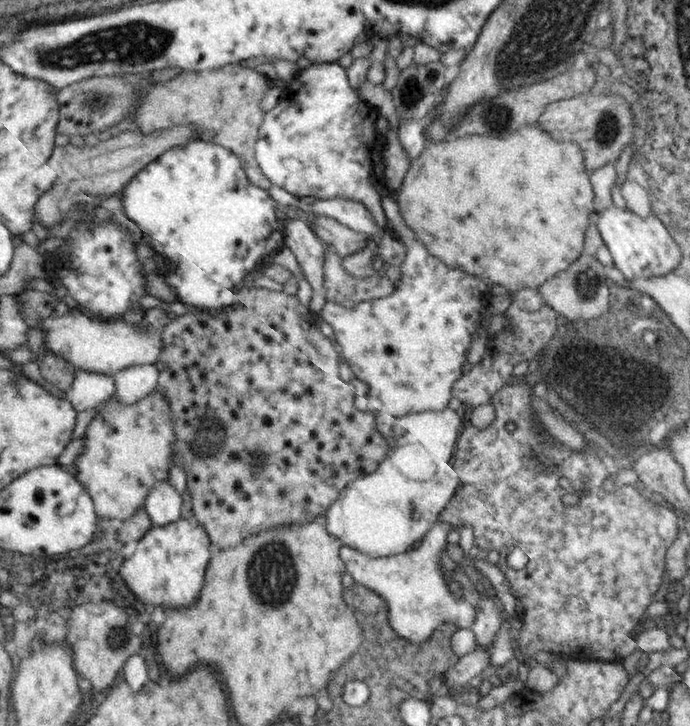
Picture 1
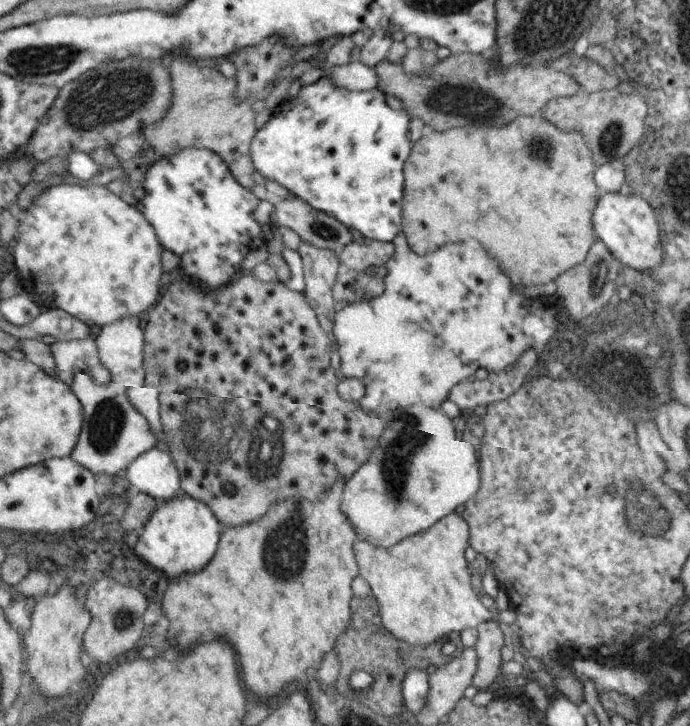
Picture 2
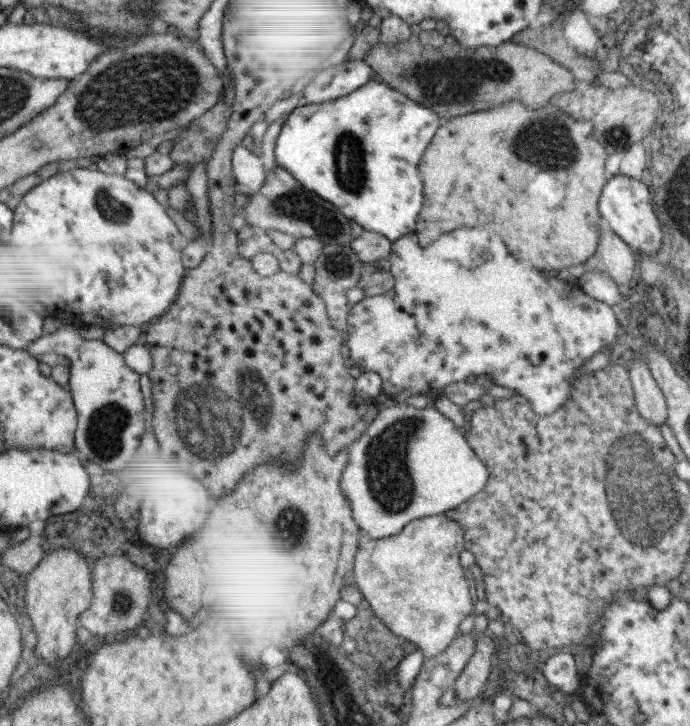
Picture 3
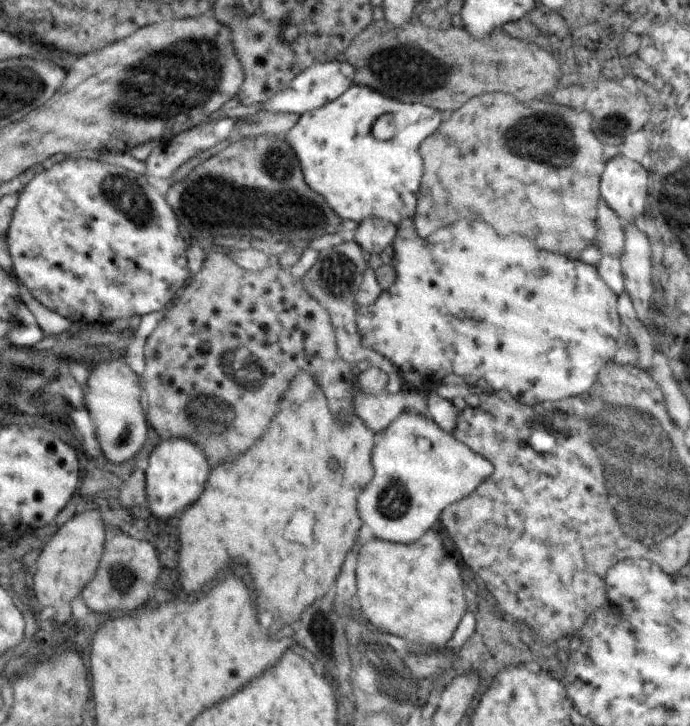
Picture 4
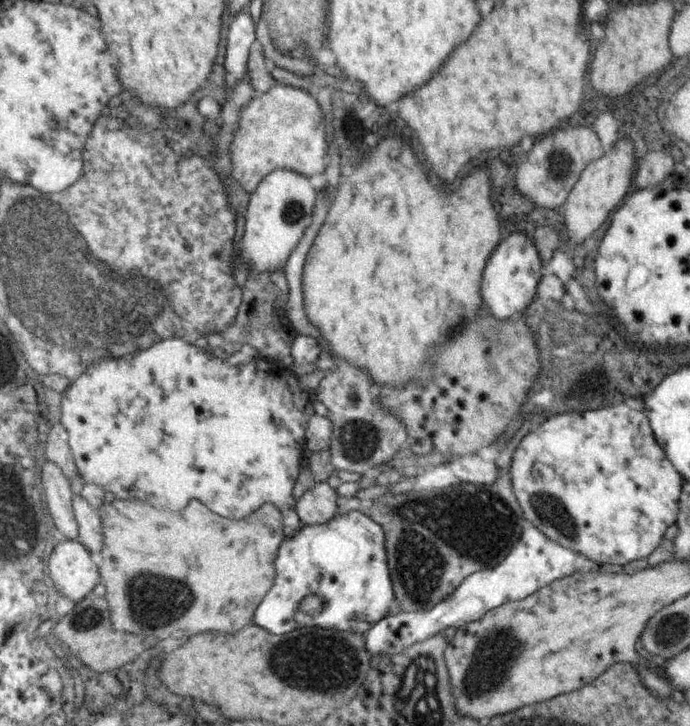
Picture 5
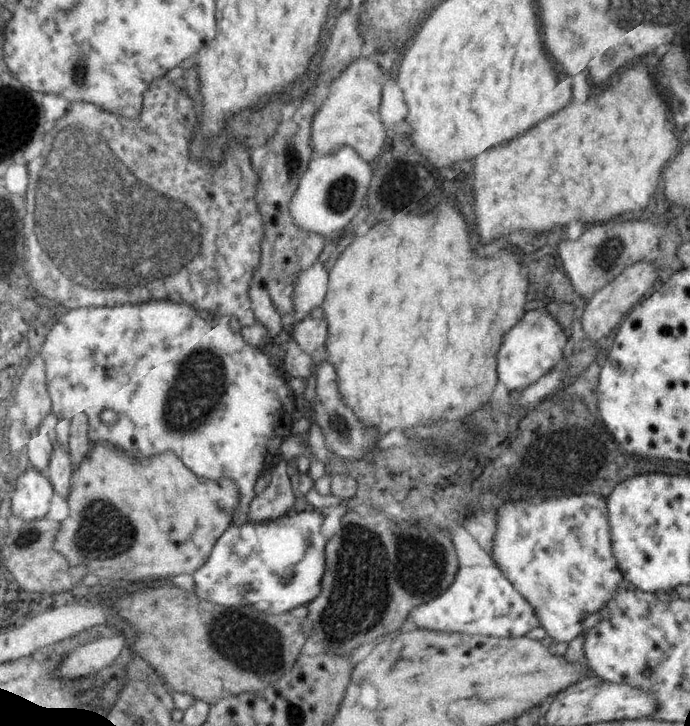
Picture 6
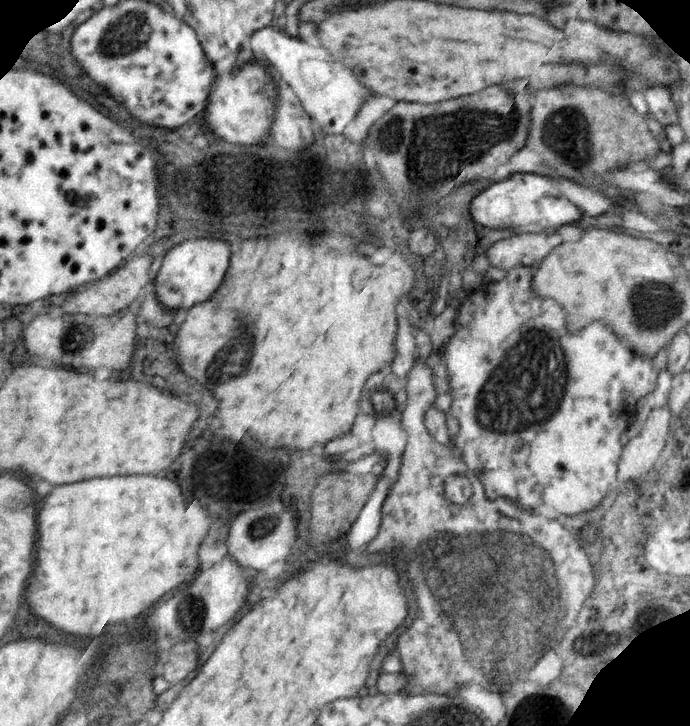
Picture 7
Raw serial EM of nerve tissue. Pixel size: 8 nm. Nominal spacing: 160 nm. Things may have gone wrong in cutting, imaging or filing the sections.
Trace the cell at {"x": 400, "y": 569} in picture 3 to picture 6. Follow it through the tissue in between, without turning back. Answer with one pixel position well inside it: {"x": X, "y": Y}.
{"x": 349, "y": 116}

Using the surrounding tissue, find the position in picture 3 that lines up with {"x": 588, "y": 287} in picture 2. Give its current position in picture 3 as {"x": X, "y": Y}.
{"x": 597, "y": 288}

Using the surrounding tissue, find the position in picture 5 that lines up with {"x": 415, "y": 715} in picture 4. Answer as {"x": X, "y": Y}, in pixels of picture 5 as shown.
{"x": 263, "y": 14}

